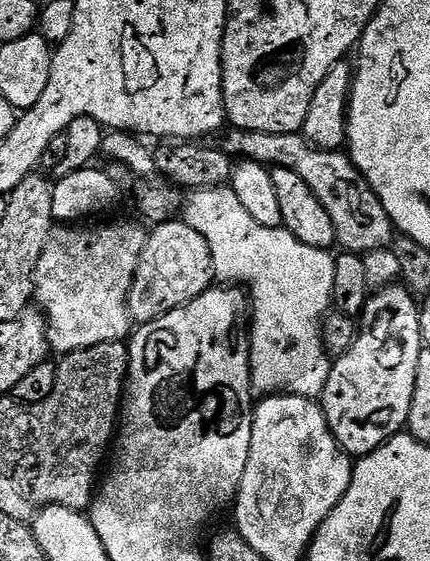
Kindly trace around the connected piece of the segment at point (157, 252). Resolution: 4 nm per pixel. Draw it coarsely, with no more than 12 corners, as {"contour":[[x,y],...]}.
{"contour":[[183,219],[149,232],[128,292],[147,327],[213,288],[210,243]]}

